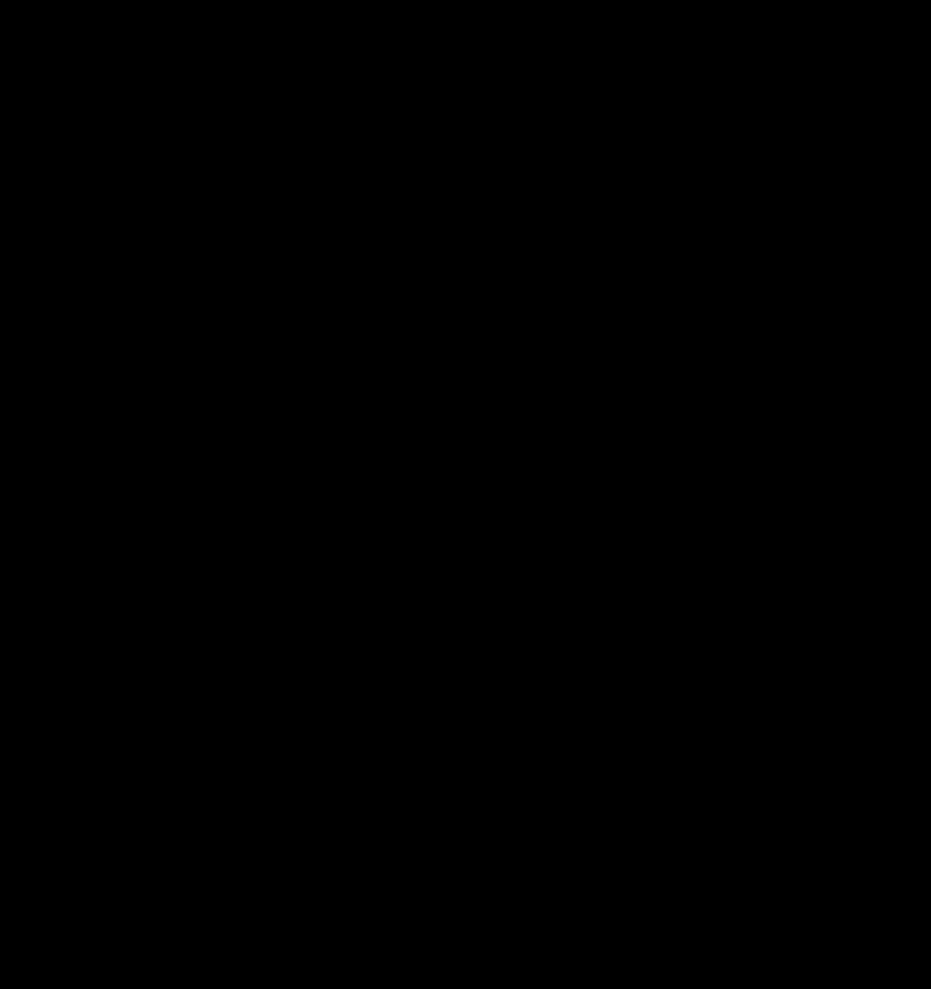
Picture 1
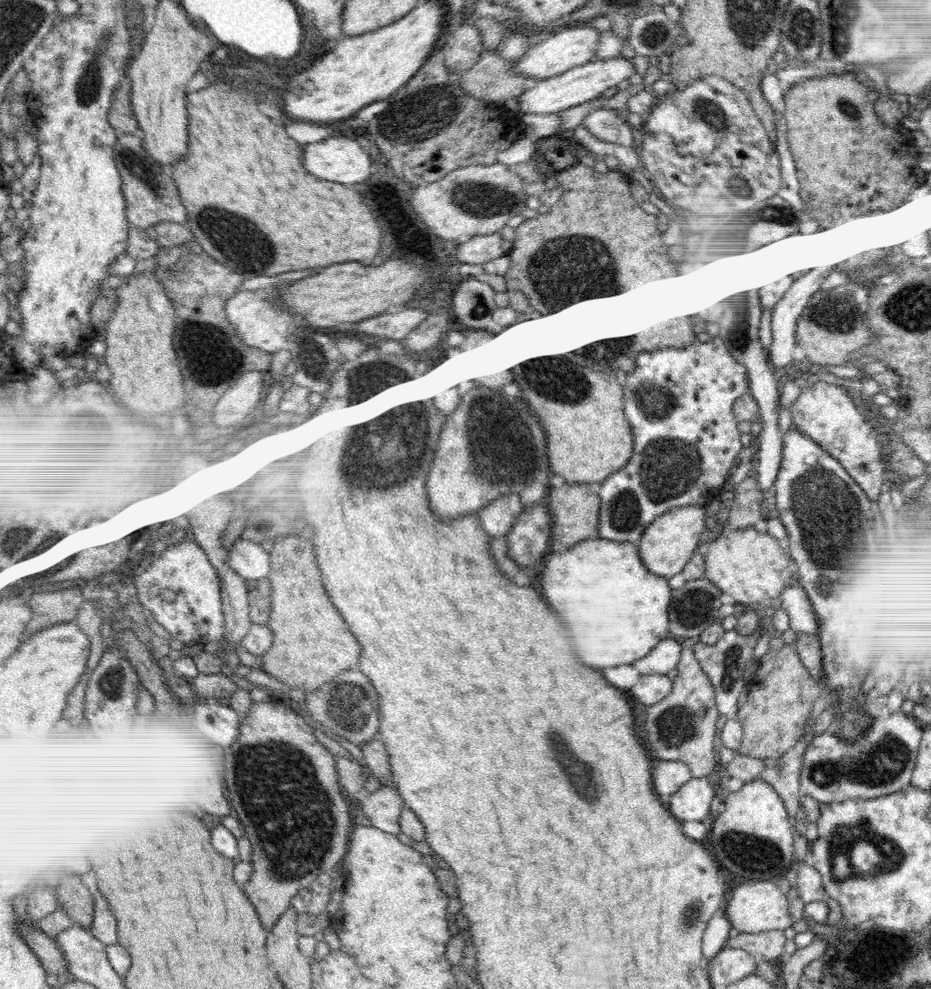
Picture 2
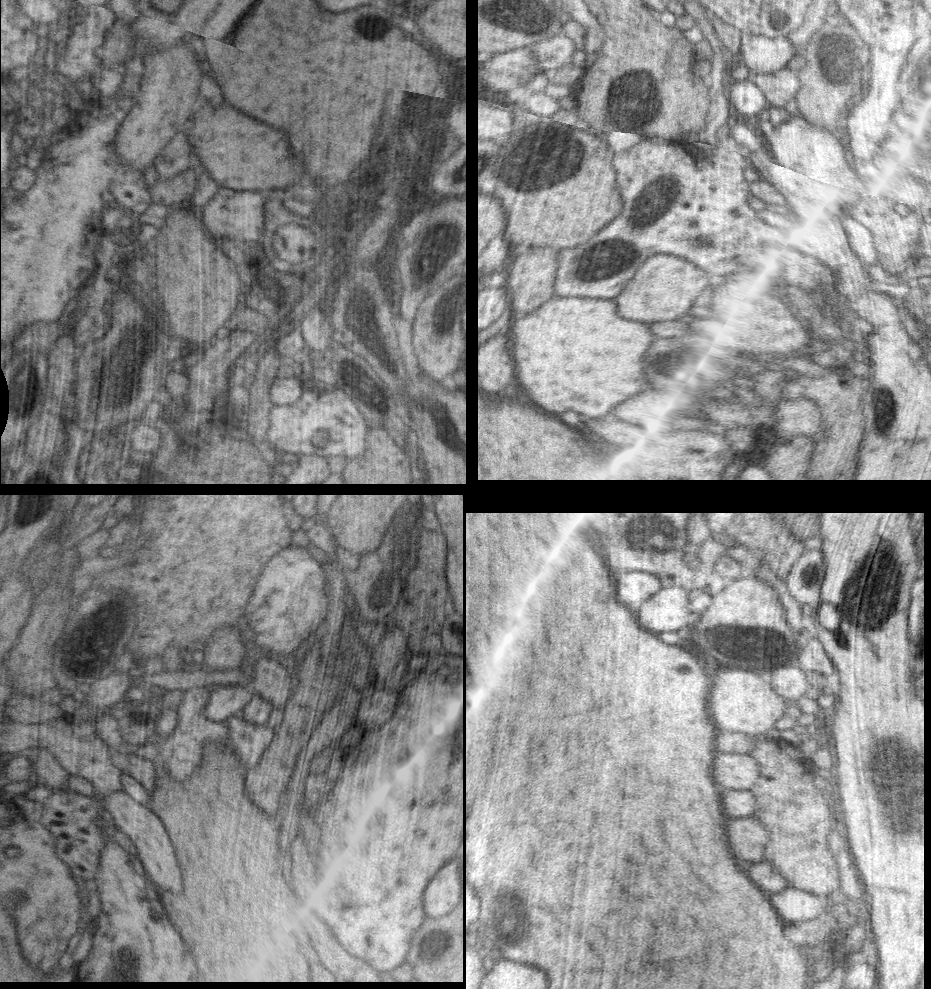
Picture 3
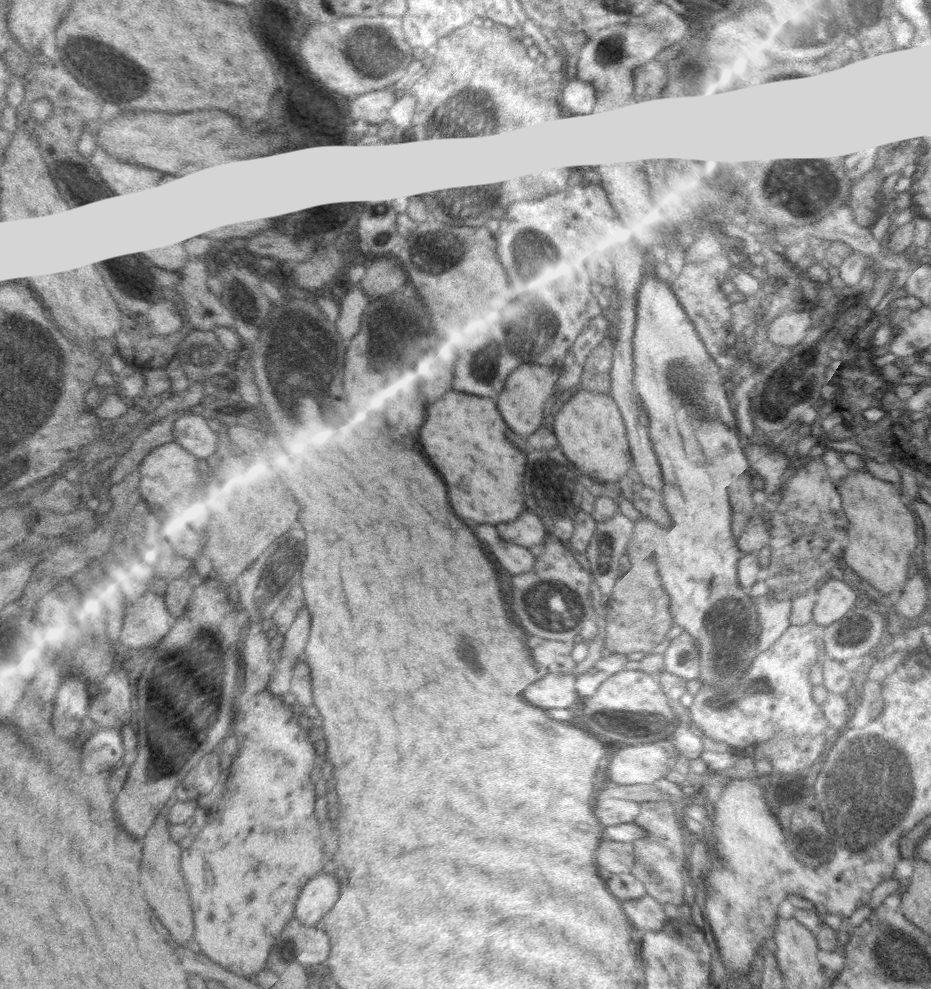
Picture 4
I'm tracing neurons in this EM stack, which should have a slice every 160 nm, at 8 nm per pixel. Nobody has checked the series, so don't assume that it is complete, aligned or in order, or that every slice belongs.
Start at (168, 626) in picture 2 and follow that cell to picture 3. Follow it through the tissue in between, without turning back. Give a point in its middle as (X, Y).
(291, 427)

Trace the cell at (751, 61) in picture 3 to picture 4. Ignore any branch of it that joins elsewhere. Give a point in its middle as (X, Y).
(607, 60)

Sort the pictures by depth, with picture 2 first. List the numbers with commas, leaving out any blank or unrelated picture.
2, 4, 3

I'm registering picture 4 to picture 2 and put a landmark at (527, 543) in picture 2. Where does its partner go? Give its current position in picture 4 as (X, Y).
(417, 400)

